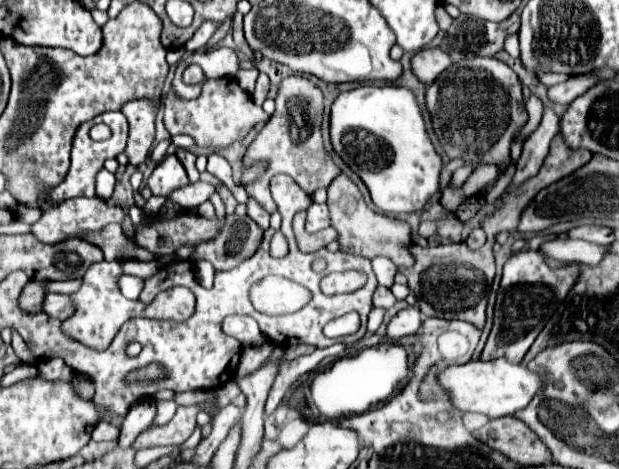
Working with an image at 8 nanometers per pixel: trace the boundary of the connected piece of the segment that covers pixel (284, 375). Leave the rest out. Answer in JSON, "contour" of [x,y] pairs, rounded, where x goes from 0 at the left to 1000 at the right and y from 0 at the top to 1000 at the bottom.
{"contour":[[[554,731],[540,733],[527,742],[511,742],[504,755],[498,759],[485,759],[472,772],[462,772],[456,776],[449,802],[441,817],[441,838],[435,838],[428,861],[430,883],[439,883],[443,874],[449,870],[462,832],[481,810],[481,802],[494,797],[494,793],[504,793],[507,785],[512,785],[514,776],[530,759],[549,761],[559,744],[559,736]]]}

